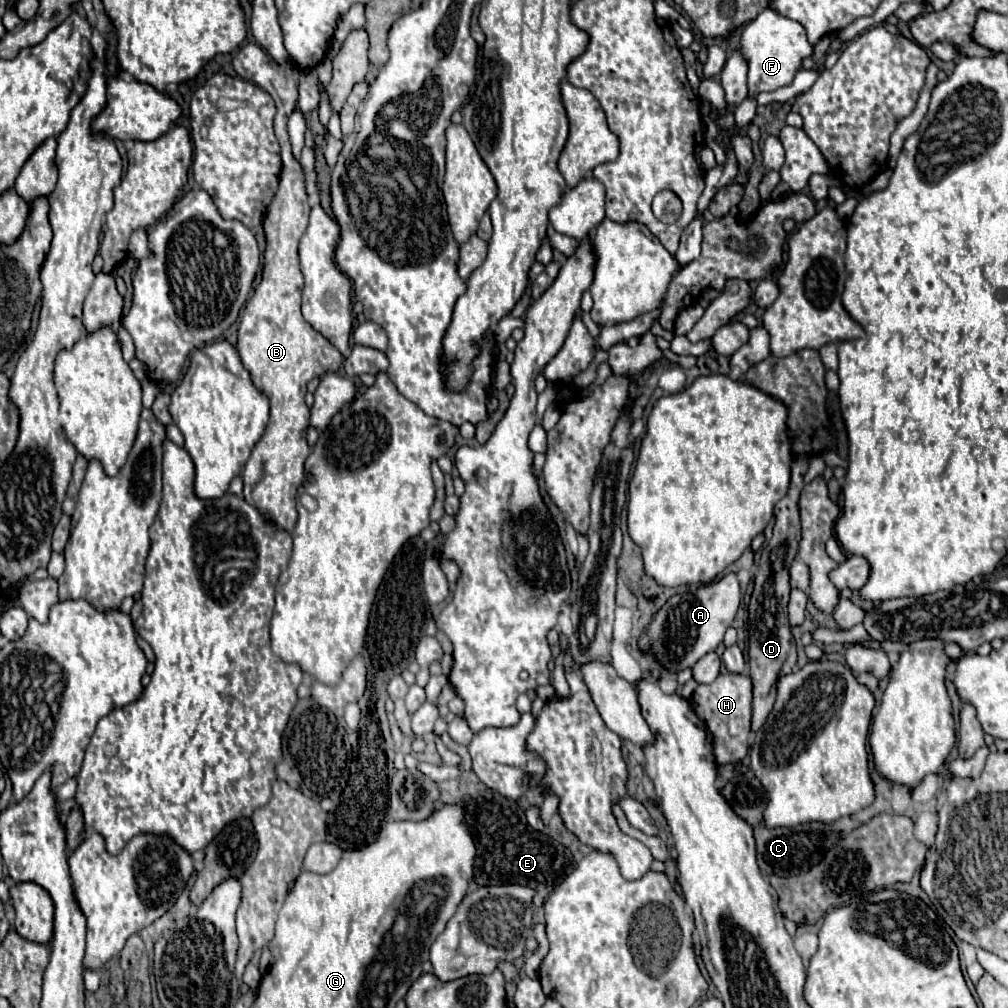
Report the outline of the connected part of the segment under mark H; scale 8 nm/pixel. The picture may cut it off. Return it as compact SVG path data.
M720 674L712 684L698 684L692 706L704 718L714 736L714 756L718 764L738 764L748 754L750 716L752 716L752 680L744 674Z

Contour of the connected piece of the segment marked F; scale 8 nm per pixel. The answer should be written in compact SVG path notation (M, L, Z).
M766 8L764 12L760 12L756 16L756 20L746 24L746 28L742 32L742 40L740 40L740 50L750 64L748 98L734 110L734 116L736 116L738 126L744 128L756 116L754 96L762 90L772 92L772 90L778 90L782 86L792 84L794 76L802 70L802 60L810 58L814 54L814 46L808 42L806 28L800 22L790 20L786 16L780 16L774 8Z

